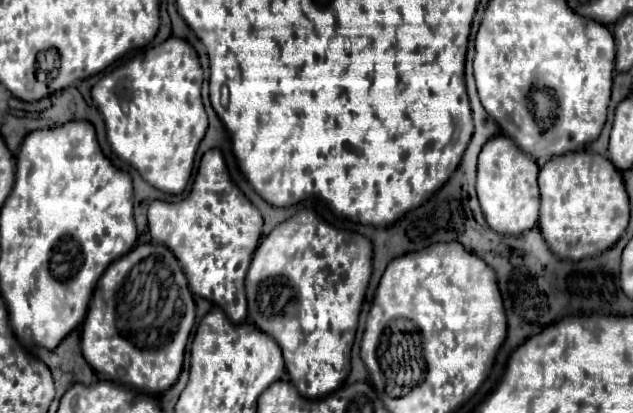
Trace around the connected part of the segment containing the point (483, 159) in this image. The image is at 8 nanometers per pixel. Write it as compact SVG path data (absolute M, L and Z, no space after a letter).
M496 135L486 141L484 149L478 157L478 181L476 191L482 205L482 213L486 223L498 231L508 235L520 235L538 225L538 165L532 157L528 157L510 137Z

